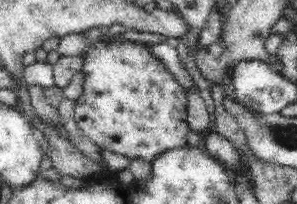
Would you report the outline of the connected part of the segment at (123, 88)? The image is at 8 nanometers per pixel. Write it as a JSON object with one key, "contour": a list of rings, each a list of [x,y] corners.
{"contour":[[[108,35],[82,53],[84,97],[76,103],[76,123],[100,151],[108,149],[128,159],[154,161],[160,153],[188,143],[188,95],[148,47],[116,43]]]}

